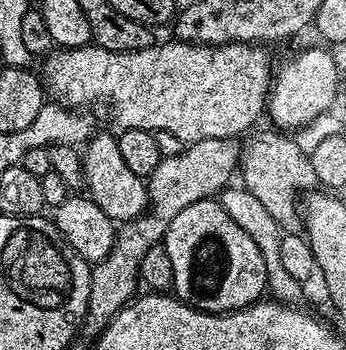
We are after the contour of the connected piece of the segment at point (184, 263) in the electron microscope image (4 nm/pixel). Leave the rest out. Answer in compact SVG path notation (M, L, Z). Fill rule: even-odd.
M216 200L183 207L165 232L163 242L171 258L172 292L178 301L204 313L234 313L262 300L267 293L267 267L255 239L223 211Z

